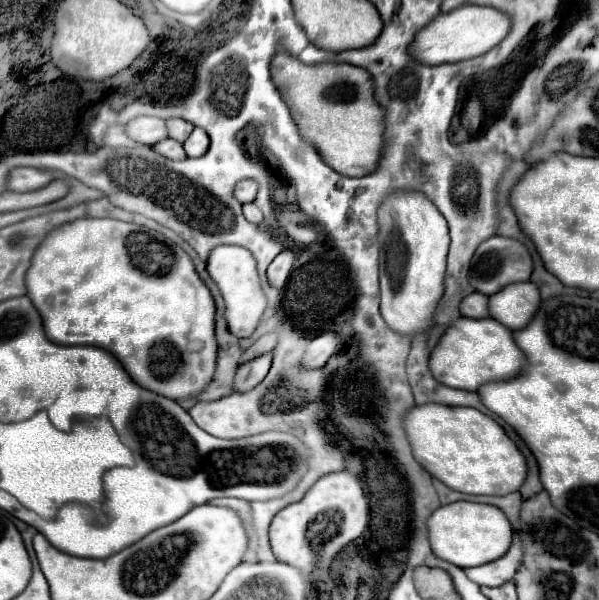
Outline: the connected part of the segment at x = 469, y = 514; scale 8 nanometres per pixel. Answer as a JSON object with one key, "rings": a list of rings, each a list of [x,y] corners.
{"rings":[[[457,501],[439,507],[429,517],[427,529],[429,529],[429,541],[433,553],[463,569],[477,567],[481,563],[489,563],[495,561],[497,557],[503,557],[503,553],[509,549],[513,539],[511,523],[499,507],[471,503],[471,501]]]}

